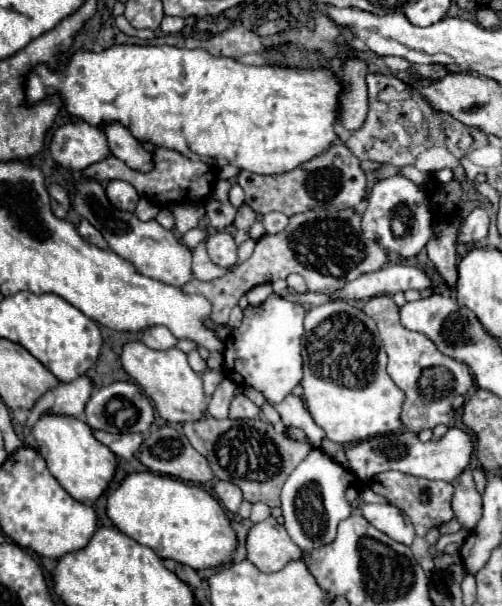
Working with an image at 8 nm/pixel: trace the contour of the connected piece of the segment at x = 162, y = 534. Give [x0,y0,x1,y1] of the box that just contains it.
[106,471,236,569]

